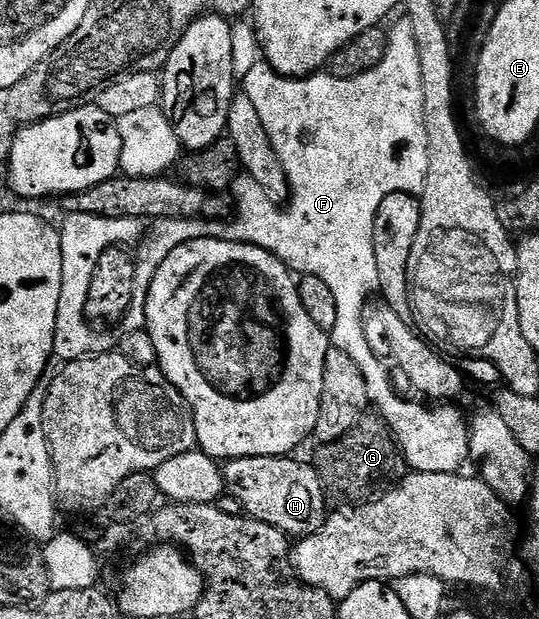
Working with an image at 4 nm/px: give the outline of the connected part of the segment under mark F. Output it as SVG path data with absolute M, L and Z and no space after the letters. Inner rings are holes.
M408 21L398 23L394 28L389 28L388 34L388 49L384 61L380 61L380 65L376 65L371 71L365 71L363 75L357 75L351 79L337 79L329 73L315 73L307 75L304 79L290 79L287 75L276 73L270 68L270 64L263 61L248 69L241 76L241 90L252 100L252 105L256 105L256 109L260 112L260 121L264 121L264 129L268 133L268 137L272 141L272 149L276 153L276 157L281 161L286 169L286 178L290 180L290 197L287 211L282 211L279 215L274 215L269 219L266 216L266 203L268 204L268 196L264 189L260 189L260 185L253 177L245 173L239 174L238 180L235 181L232 188L232 196L238 202L238 216L231 221L230 227L225 227L225 222L211 221L205 217L200 219L156 219L149 224L150 232L142 239L142 244L138 247L138 255L136 251L136 266L138 268L138 276L136 277L136 289L132 297L132 305L128 309L124 320L124 327L127 332L140 331L146 325L146 298L150 292L150 283L156 277L156 269L160 269L160 265L164 265L164 260L167 259L168 253L172 253L172 249L180 249L180 245L184 245L188 241L196 241L197 239L230 239L233 243L251 243L254 247L264 249L268 253L272 253L277 259L282 262L285 267L289 267L291 272L297 273L299 276L311 275L312 277L320 277L320 281L324 281L328 285L328 289L332 289L333 295L336 296L336 325L330 330L329 337L333 347L340 349L344 353L348 353L348 357L352 357L352 361L356 361L356 365L360 369L360 373L364 373L364 381L368 385L368 397L370 398L370 407L386 422L388 429L394 434L394 440L398 443L398 450L401 458L410 466L411 472L419 471L420 473L458 473L463 470L462 467L468 463L470 459L470 429L468 426L467 416L462 416L458 411L429 411L425 407L427 404L413 403L410 399L405 399L400 392L394 388L394 383L390 380L391 368L385 367L382 364L382 359L376 352L370 348L371 336L368 334L366 325L366 309L371 302L370 291L372 293L378 291L378 274L376 273L376 253L374 252L374 226L376 225L376 213L380 213L380 204L384 202L384 197L388 197L392 193L408 193L409 195L421 196L424 185L428 181L428 161L430 160L430 146L428 145L428 129L426 128L426 114L424 113L424 85L422 84L422 70L420 69L420 49L416 49L416 33L412 29L412 25Z

